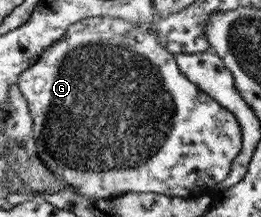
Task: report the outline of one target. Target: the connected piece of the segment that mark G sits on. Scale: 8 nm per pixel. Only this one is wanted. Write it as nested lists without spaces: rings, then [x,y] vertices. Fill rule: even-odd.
[[[89,16],[69,26],[64,38],[53,43],[44,54],[39,56],[36,64],[20,75],[16,84],[27,102],[32,116],[32,149],[38,158],[53,174],[61,176],[66,184],[76,193],[92,201],[109,200],[120,195],[136,193],[154,193],[167,197],[197,199],[209,195],[220,182],[223,182],[232,163],[241,153],[243,147],[242,127],[235,114],[221,106],[219,102],[205,94],[191,80],[187,79],[177,66],[174,54],[161,46],[153,28],[141,22],[131,22],[111,16]]]

